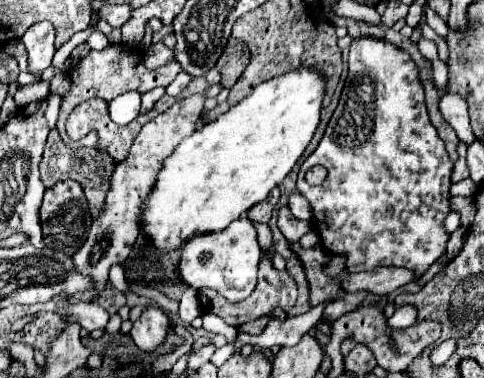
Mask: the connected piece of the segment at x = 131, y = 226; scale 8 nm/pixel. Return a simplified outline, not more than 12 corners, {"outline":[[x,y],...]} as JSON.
{"outline":[[203,94],[143,126],[73,266],[105,288],[141,232],[161,164],[196,130]]}

